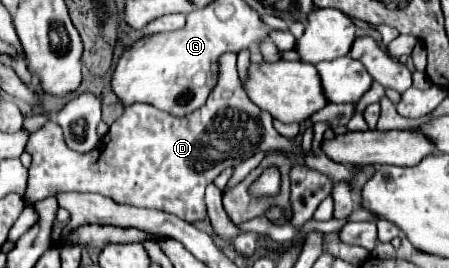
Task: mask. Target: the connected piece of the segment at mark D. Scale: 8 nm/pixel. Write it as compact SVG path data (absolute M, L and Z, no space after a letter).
M226 53L220 57L218 83L212 89L212 93L208 95L208 101L198 111L194 111L182 119L166 115L150 105L136 103L134 107L124 109L120 119L116 119L114 125L110 125L106 139L102 139L90 153L84 153L84 155L70 151L66 147L66 143L62 139L62 129L58 127L58 123L46 121L38 131L34 131L30 135L24 151L32 155L32 165L28 168L28 186L26 195L24 195L26 201L33 201L29 202L30 204L58 195L58 193L64 193L64 191L96 191L96 193L102 193L102 195L114 199L116 203L166 211L180 219L186 219L188 223L194 223L194 221L206 217L204 189L208 187L208 183L212 183L224 169L246 161L248 157L252 157L258 151L264 151L264 153L280 151L286 155L304 157L306 167L318 169L318 171L330 175L330 179L334 179L334 183L344 181L344 179L352 181L354 195L356 197L360 195L360 183L352 177L352 173L350 173L350 169L346 169L346 165L334 163L332 159L326 159L326 155L322 155L322 153L312 153L312 151L304 153L300 135L296 135L294 139L280 135L272 125L272 117L266 115L264 111L262 111L262 121L260 121L260 109L246 97L246 93L242 89L242 81L236 71L236 55L234 53Z

